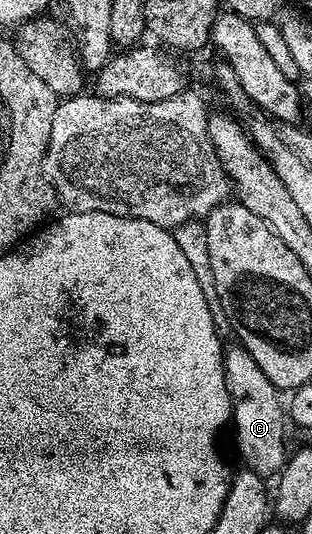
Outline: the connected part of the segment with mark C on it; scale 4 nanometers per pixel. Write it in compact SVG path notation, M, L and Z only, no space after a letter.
M239 344L225 350L224 380L233 402L231 424L235 428L237 450L244 460L242 463L262 478L274 477L285 466L289 455L285 442L287 418L280 391L263 375L263 370L245 347Z

